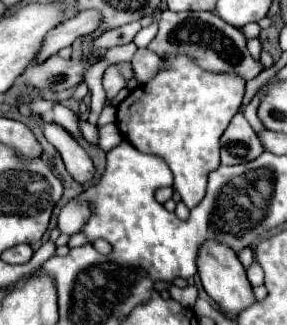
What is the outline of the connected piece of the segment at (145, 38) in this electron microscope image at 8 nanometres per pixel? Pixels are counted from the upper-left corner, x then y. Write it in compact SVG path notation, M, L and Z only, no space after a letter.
M153 23L146 28L142 28L135 36L133 42L138 48L145 48L153 40L158 31L158 24Z

